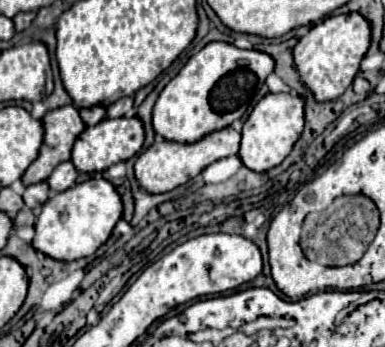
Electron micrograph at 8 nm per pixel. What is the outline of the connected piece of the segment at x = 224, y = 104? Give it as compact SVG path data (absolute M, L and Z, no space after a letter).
M208 43L206 47L202 47L196 55L188 59L188 63L180 69L180 73L158 95L154 111L152 111L154 131L168 141L196 143L204 135L232 125L232 121L242 119L242 115L248 111L252 97L264 85L264 79L268 77L268 73L272 73L272 69L274 69L274 59L266 53L238 49L230 43Z

